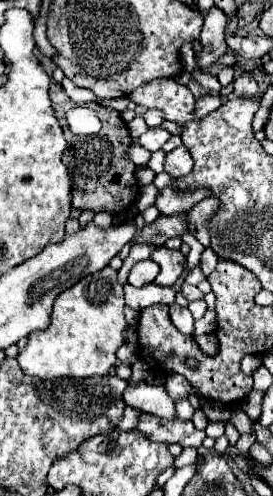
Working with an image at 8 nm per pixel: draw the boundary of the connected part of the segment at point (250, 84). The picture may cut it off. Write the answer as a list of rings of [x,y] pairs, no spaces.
[[[243,73],[241,77],[237,77],[237,79],[233,81],[233,87],[235,87],[235,93],[237,93],[239,97],[243,97],[243,99],[251,99],[251,97],[255,97],[255,93],[257,93],[257,81],[255,81],[253,75],[249,75],[249,73]]]

